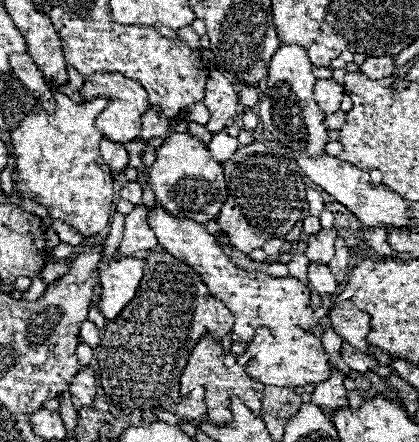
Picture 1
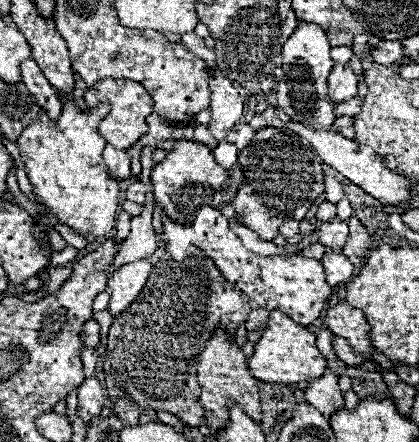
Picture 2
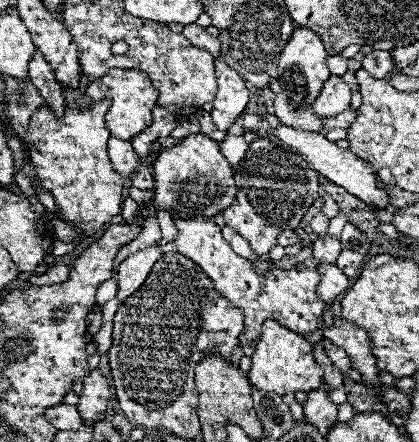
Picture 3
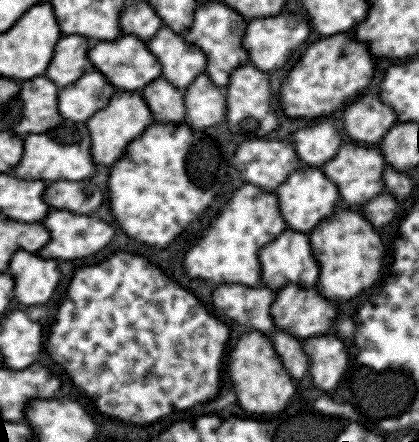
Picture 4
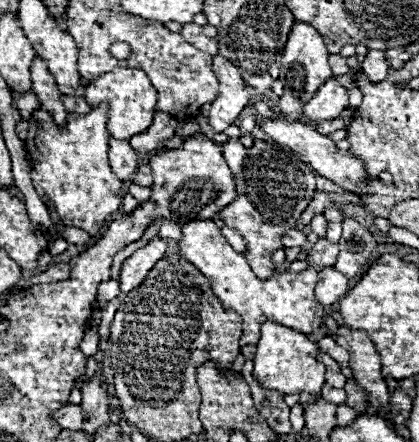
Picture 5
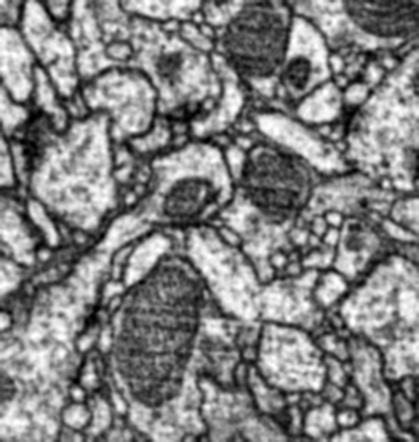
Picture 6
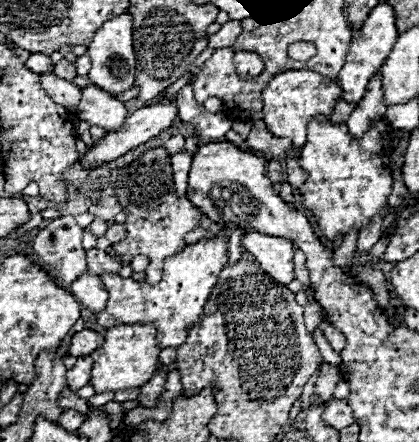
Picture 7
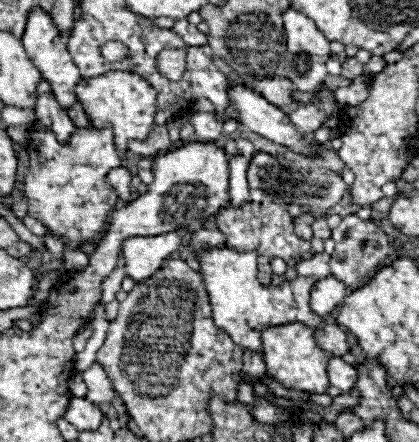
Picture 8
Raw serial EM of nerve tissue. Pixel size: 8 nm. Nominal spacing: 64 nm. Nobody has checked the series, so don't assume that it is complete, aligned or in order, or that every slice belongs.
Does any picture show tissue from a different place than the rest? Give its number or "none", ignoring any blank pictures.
4

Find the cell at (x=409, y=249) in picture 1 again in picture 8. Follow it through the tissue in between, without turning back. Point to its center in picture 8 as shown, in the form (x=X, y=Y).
(x=413, y=216)

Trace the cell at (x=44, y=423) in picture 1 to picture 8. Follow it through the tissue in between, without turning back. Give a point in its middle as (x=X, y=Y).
(x=87, y=418)

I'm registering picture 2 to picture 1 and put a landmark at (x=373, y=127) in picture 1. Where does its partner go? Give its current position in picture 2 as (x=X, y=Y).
(x=389, y=110)

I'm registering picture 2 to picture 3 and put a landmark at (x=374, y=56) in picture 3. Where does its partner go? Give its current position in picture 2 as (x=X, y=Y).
(x=379, y=46)

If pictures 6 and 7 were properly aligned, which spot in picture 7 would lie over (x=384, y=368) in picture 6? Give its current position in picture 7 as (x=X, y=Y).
(x=34, y=368)

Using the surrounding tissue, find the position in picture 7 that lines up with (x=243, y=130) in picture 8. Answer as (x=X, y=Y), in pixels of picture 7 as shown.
(x=175, y=130)

